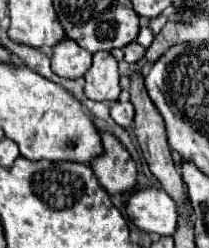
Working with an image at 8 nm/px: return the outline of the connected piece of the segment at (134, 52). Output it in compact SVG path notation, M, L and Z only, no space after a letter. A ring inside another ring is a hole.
M130 42L130 44L124 48L124 60L126 60L128 64L138 62L144 54L146 54L146 48L142 48L138 42Z

